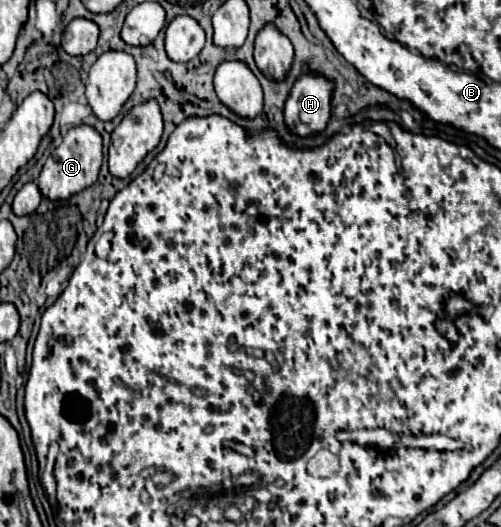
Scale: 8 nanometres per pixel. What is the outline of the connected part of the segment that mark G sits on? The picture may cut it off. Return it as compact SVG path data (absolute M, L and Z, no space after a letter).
M87 124L75 126L65 134L63 142L47 158L47 162L41 170L41 176L39 176L39 188L41 188L43 196L49 200L65 200L65 198L85 190L87 186L95 184L101 162L103 162L101 134L93 126L87 126Z

